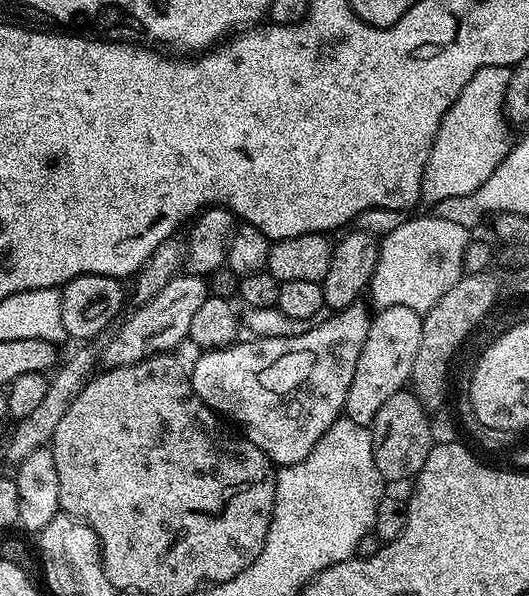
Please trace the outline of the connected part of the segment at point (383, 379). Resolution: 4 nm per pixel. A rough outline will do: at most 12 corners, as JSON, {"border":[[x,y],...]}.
{"border":[[372,315],[343,407],[369,426],[411,379],[422,315]]}

